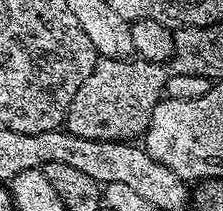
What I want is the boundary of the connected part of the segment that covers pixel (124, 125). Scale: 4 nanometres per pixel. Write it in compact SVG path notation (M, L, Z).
M98 57L91 76L79 84L79 92L75 92L65 111L64 129L87 140L133 142L140 139L162 93L167 77L165 68L160 62Z

